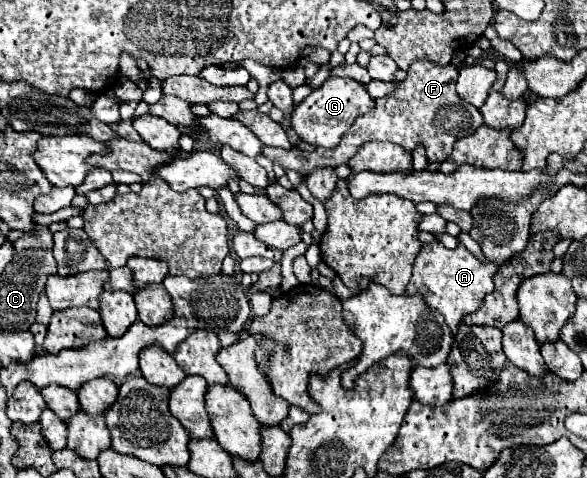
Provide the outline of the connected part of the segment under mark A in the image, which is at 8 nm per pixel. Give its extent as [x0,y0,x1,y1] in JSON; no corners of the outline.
[406,242,498,332]

